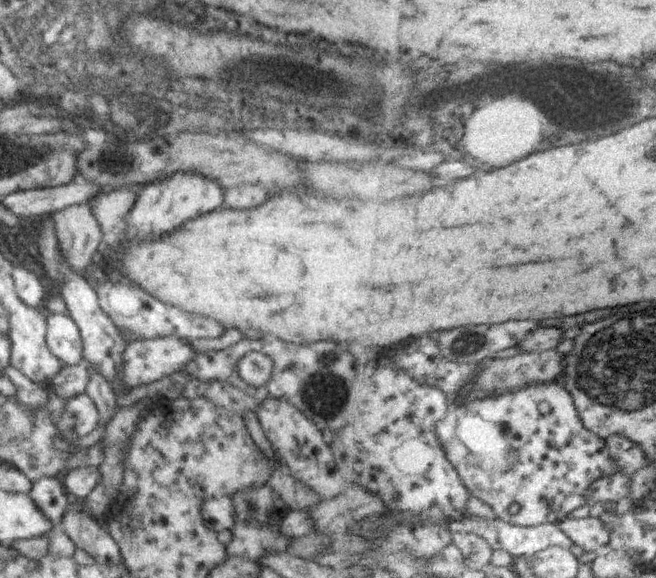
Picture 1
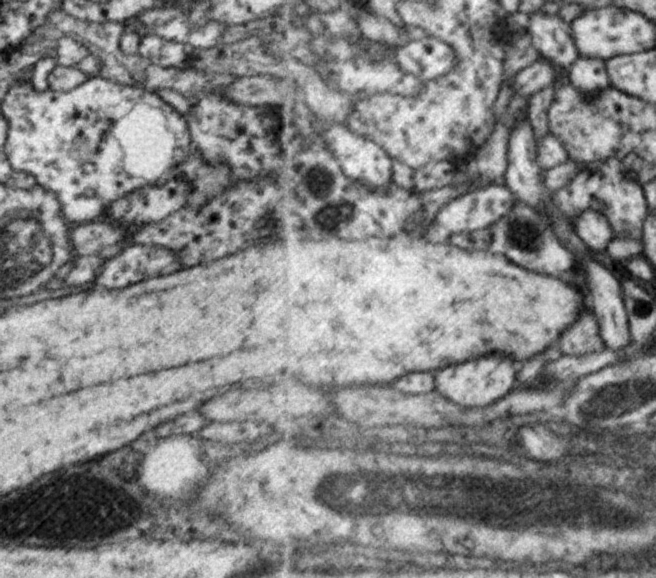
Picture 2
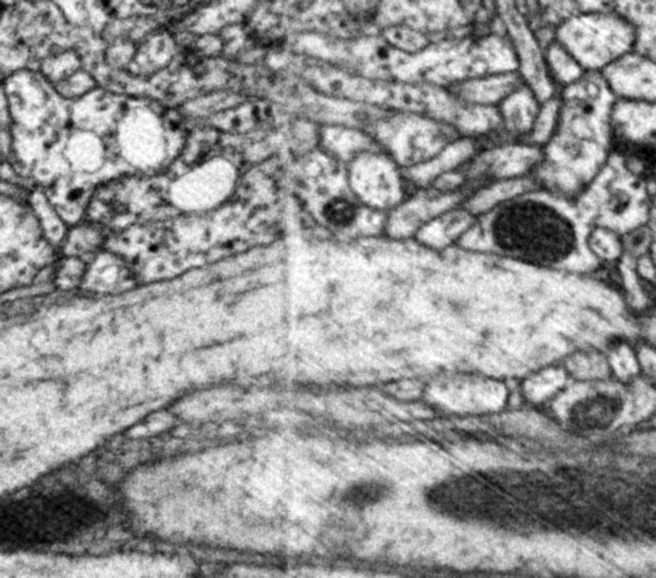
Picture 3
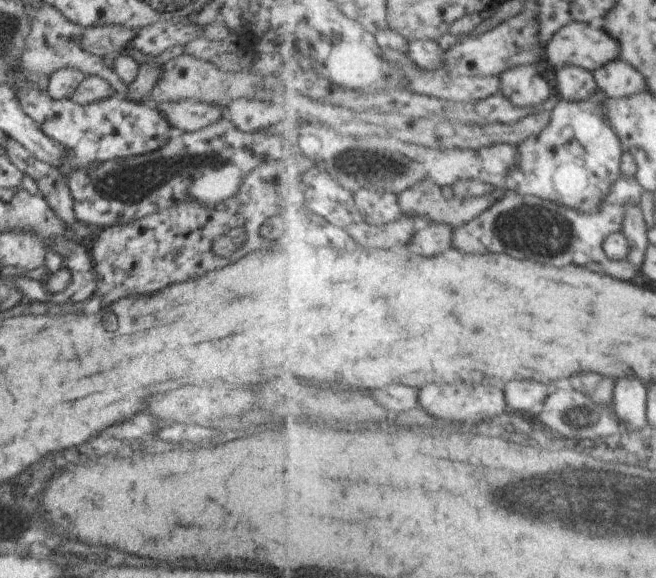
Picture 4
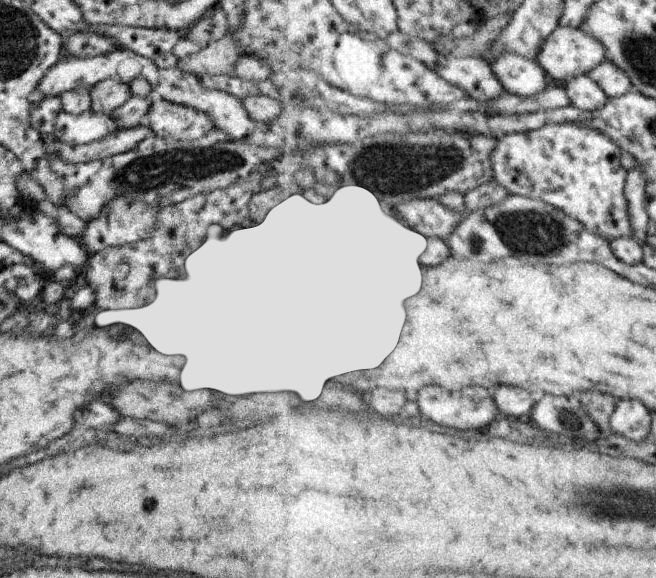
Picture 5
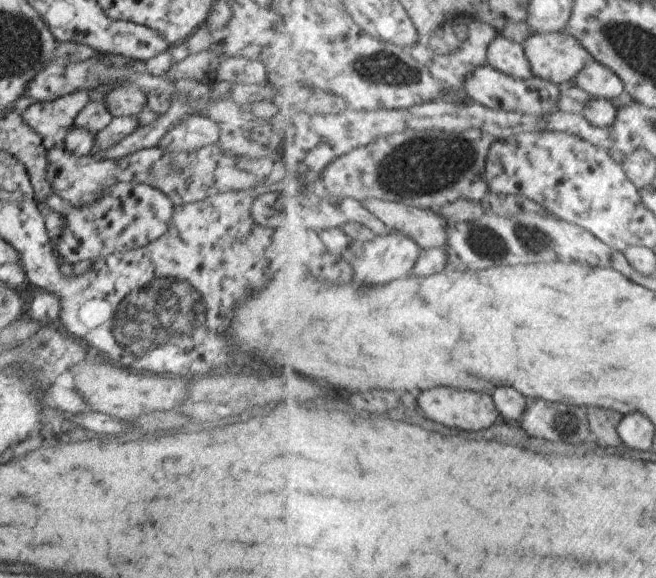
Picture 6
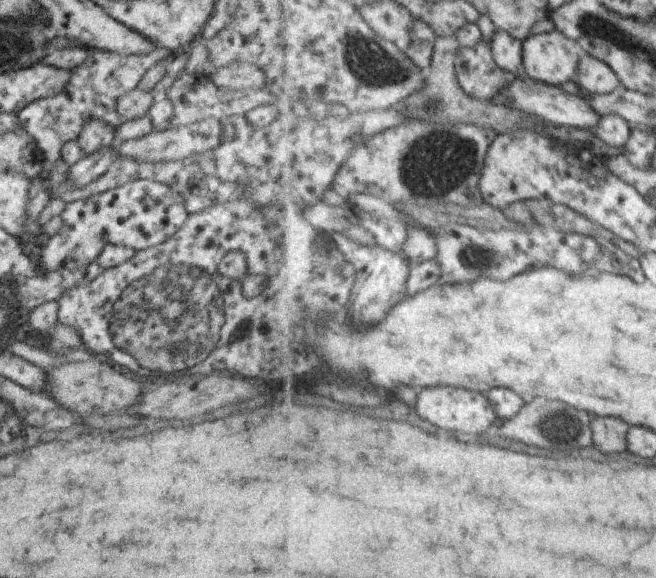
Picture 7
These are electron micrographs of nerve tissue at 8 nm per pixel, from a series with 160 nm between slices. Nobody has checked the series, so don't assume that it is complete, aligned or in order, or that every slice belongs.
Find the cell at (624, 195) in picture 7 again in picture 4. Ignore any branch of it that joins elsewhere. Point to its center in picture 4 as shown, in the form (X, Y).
(575, 162)

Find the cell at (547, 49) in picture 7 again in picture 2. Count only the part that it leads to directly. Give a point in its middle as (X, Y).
(603, 33)

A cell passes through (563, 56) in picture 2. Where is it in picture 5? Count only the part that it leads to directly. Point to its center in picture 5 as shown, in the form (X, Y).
(585, 93)

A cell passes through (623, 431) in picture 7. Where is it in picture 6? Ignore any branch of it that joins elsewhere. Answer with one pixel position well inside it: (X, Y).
(605, 425)

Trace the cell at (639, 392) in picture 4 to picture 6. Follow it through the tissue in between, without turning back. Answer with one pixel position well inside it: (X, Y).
(638, 432)

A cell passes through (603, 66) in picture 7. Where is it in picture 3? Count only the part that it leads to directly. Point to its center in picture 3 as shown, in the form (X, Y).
(633, 78)

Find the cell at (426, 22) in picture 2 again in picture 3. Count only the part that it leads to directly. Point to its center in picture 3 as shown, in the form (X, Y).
(411, 139)

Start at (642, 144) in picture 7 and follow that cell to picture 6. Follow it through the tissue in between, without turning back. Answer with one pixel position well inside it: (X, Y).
(642, 167)

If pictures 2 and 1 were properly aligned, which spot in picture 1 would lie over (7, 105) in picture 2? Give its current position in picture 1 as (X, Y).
(627, 506)

